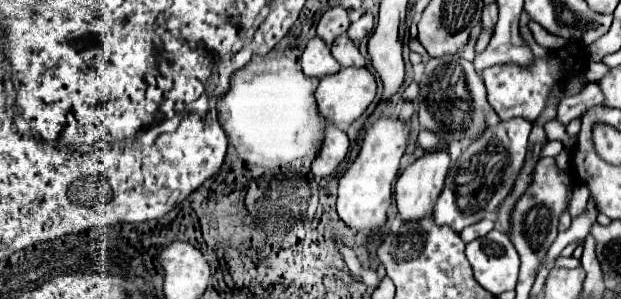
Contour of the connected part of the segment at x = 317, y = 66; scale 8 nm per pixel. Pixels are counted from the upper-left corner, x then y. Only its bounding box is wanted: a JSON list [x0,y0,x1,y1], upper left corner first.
[302,36,340,78]

